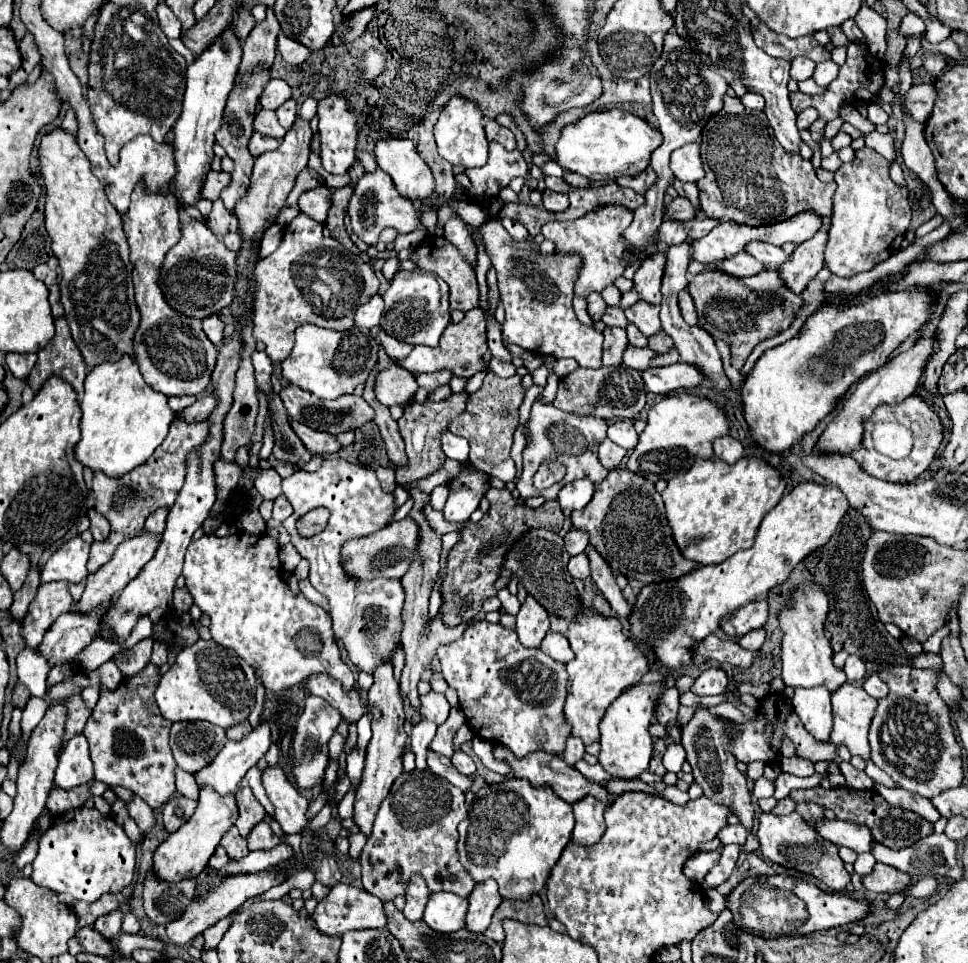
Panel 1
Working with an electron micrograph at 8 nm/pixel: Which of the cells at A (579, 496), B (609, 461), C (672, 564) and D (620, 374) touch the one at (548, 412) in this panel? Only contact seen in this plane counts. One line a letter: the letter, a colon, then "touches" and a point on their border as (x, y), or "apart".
A: touches (572, 481)
B: touches (599, 458)
C: touches (603, 478)
D: touches (579, 415)

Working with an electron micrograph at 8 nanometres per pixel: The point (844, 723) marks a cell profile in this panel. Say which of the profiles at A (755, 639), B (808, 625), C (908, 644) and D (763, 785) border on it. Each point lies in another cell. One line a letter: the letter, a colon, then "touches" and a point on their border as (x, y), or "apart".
A: apart
B: touches (839, 687)
C: apart
D: apart

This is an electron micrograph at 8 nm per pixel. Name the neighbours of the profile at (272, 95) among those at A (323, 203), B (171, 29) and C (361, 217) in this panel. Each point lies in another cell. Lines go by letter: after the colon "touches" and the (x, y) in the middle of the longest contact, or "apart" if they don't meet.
A: apart
B: apart
C: apart

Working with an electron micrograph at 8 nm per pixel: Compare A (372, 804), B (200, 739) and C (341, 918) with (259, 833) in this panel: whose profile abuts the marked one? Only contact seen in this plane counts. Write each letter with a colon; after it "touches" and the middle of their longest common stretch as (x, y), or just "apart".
A: apart
B: apart
C: apart

